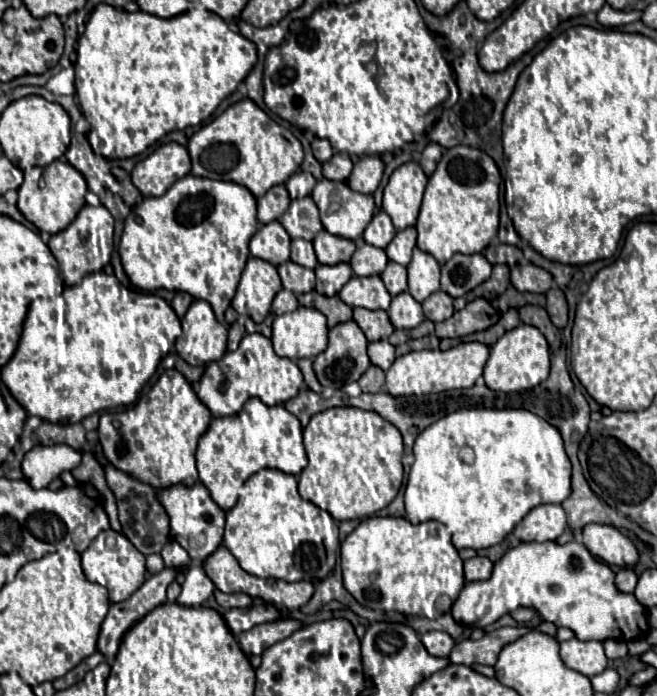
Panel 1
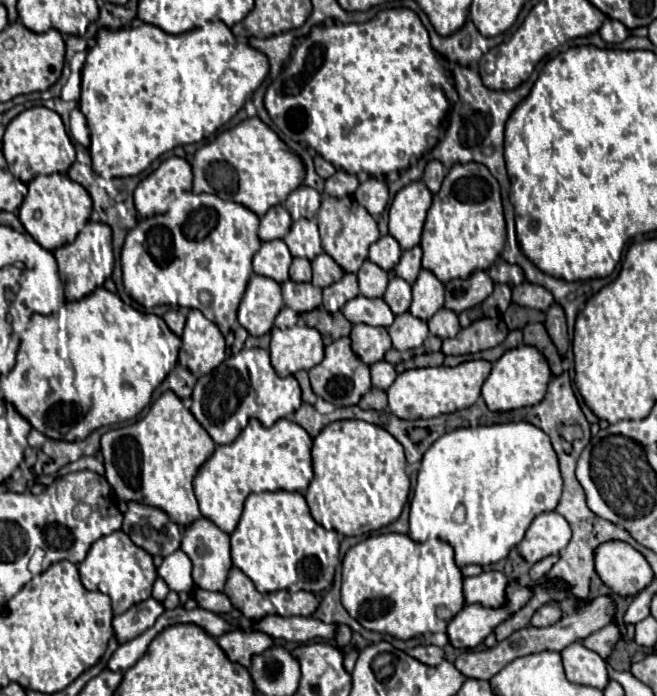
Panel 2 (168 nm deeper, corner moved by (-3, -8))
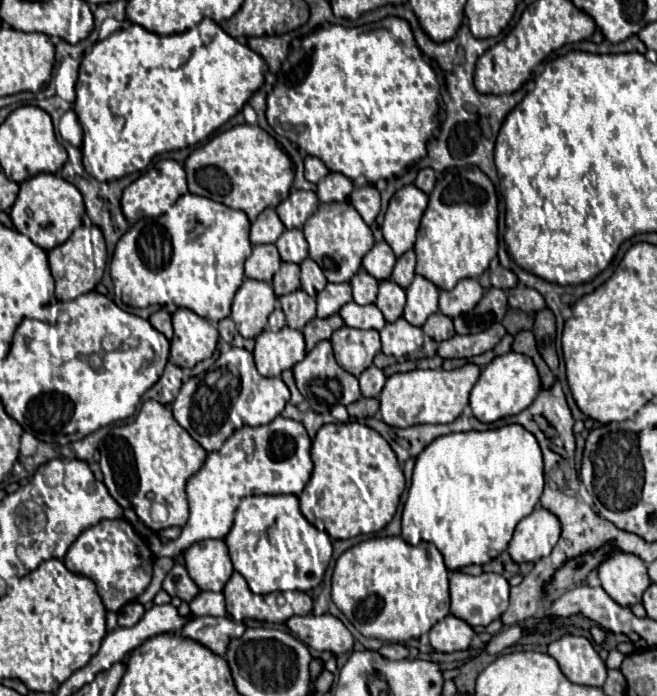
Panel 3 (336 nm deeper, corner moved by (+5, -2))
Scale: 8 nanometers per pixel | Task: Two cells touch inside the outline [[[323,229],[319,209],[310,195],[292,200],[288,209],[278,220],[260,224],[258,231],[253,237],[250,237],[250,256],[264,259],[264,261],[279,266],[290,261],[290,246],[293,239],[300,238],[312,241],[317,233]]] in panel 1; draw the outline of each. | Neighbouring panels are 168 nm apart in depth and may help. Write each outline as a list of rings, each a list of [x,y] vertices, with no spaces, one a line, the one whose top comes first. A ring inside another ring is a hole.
[[[310,195],[292,200],[285,213],[279,217],[291,239],[312,239],[324,229],[317,204]]]
[[[280,221],[265,222],[260,224],[258,231],[250,237],[250,256],[279,266],[290,261],[291,241],[291,236]]]

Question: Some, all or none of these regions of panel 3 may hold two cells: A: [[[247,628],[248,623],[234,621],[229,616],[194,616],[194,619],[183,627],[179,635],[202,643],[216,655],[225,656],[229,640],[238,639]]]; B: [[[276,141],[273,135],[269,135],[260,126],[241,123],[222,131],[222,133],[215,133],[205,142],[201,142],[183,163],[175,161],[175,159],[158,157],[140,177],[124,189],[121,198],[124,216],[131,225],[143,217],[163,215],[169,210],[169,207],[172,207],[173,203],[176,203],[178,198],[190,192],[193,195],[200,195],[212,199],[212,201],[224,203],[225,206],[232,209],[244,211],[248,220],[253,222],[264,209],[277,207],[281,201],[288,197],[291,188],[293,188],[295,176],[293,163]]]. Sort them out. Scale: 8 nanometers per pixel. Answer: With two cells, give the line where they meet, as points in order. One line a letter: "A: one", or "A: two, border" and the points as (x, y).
A: one
B: two, border (182, 163), (186, 177), (186, 186), (189, 191)

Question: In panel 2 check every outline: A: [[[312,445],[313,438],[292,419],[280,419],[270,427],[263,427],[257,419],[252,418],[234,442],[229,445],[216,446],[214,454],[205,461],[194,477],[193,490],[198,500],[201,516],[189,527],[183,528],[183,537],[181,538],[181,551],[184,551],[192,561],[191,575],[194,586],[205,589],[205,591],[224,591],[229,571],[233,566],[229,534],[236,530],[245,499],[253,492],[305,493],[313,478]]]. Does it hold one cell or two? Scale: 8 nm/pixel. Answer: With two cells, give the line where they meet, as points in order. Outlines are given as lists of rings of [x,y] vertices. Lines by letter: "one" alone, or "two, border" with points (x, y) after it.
A: two, border (201, 516), (207, 518), (228, 534)

